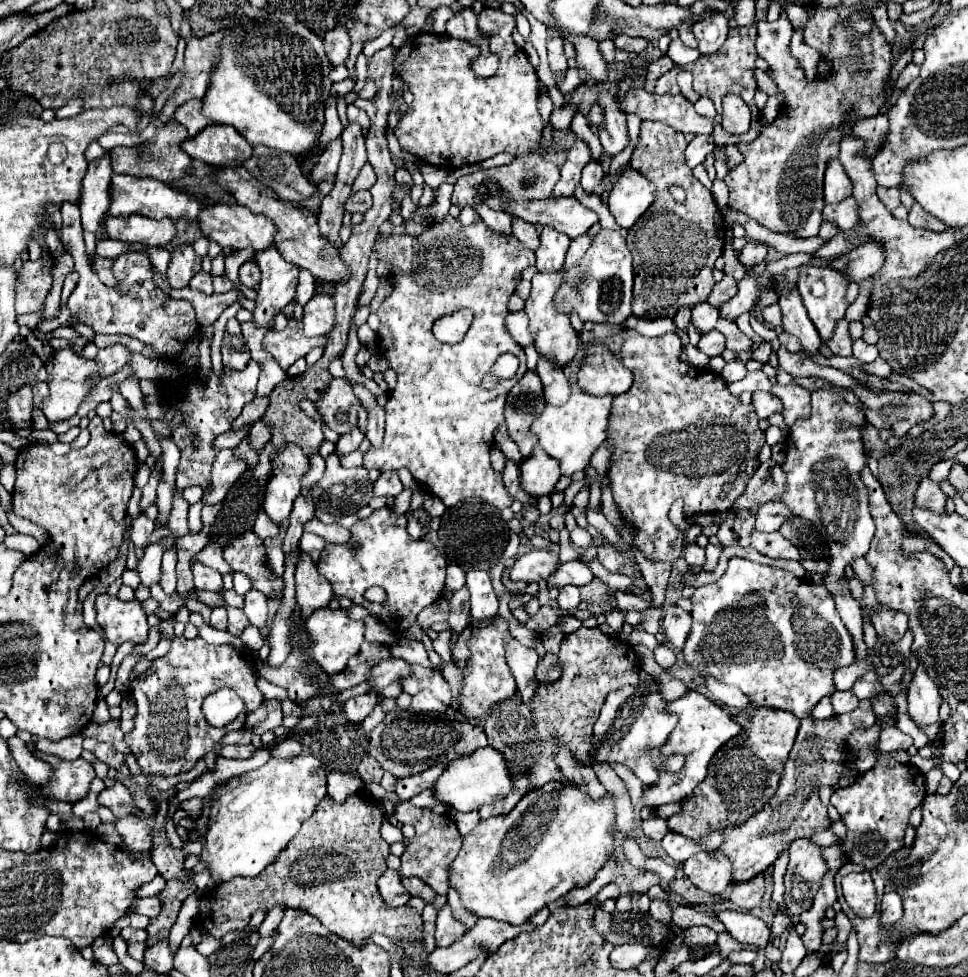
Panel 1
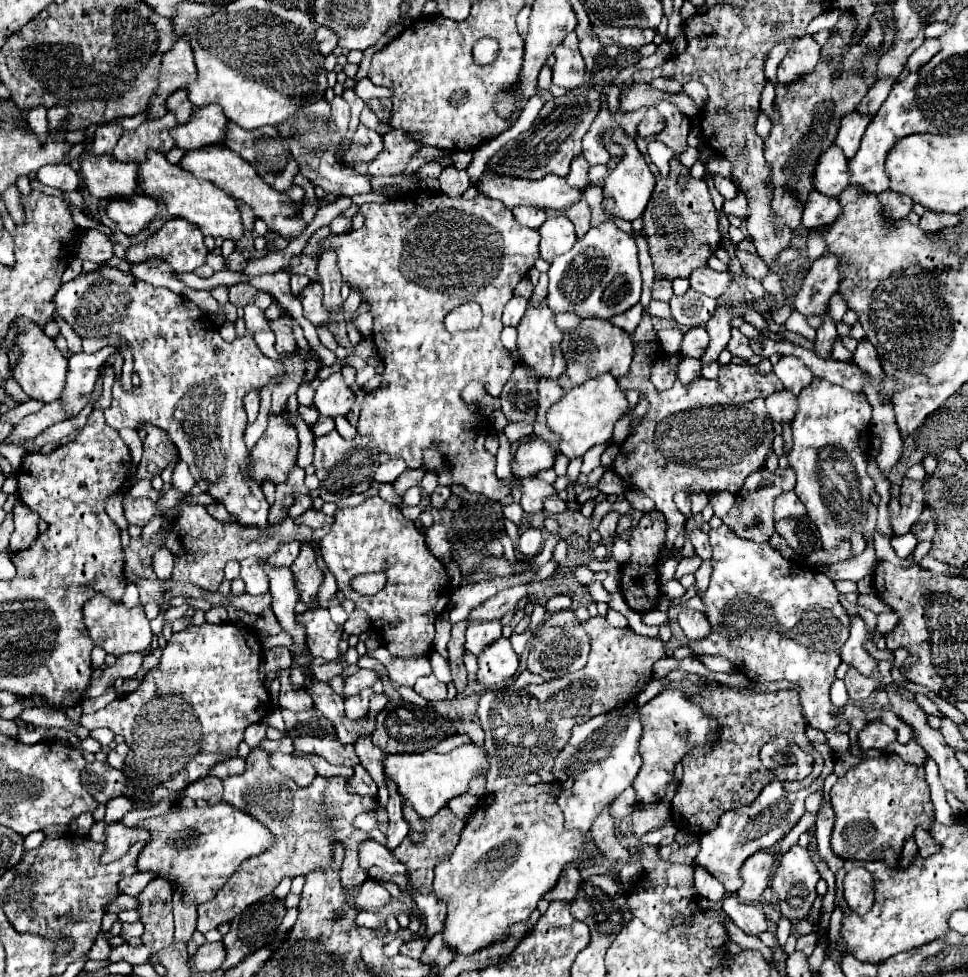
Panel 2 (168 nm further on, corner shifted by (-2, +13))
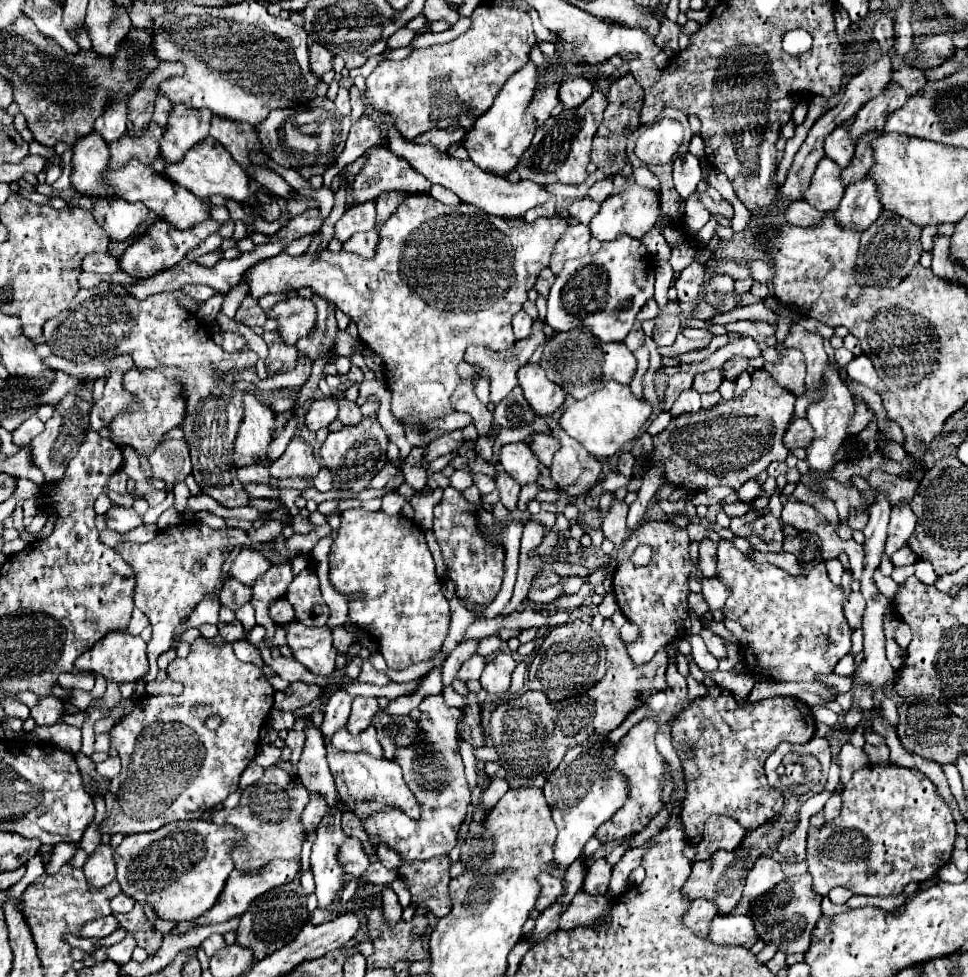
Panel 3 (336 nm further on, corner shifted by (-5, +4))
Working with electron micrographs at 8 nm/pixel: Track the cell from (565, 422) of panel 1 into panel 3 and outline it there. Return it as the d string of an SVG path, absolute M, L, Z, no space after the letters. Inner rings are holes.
M609 381L603 389L587 395L585 399L573 401L559 417L559 425L569 437L577 439L595 459L607 459L615 455L633 437L637 437L639 429L649 417L651 405L647 401L637 399L627 385Z

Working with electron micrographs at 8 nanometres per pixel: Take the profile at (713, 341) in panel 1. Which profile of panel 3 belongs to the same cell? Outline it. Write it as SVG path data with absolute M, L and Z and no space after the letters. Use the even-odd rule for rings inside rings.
M681 371L671 375L671 379L667 381L667 389L665 389L665 401L663 401L663 409L669 411L673 401L679 397L679 393L683 389L689 389L693 385L693 375L689 371Z

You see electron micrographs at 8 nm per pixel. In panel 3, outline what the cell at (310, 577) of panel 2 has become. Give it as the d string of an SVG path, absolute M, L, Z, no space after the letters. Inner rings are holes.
M303 569L299 575L295 575L285 597L293 605L297 621L311 627L321 627L327 623L329 607L321 597L319 579L313 569Z

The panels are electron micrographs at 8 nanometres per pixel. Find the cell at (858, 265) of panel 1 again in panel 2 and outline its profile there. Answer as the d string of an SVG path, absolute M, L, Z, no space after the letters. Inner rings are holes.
M822 256L814 262L798 294L794 296L794 306L802 316L822 316L822 310L828 310L828 300L840 284L838 266L838 258L834 256Z

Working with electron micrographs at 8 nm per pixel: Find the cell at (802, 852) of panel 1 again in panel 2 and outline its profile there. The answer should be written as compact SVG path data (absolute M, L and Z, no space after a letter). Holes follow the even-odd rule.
M794 844L780 860L778 872L772 878L772 892L778 898L780 914L792 924L808 918L816 900L816 884L820 874L810 858L808 848Z

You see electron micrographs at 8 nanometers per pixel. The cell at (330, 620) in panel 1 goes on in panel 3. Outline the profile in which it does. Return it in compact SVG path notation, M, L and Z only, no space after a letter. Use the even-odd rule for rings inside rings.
M297 621L287 629L287 645L291 647L295 659L311 673L329 675L335 671L337 649L327 625L307 627Z

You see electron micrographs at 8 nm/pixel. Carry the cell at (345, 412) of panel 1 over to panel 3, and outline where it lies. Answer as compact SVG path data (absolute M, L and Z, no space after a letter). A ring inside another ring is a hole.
M327 397L327 399L317 399L311 403L307 415L305 415L305 423L311 431L317 431L321 427L327 427L329 423L333 423L337 419L339 413L339 405L337 405L337 397Z

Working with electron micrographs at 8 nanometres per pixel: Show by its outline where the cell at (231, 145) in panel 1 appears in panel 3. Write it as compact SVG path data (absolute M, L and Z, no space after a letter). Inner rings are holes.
M175 105L161 139L161 157L171 163L181 161L193 145L209 135L211 117L211 111L187 111L187 107Z

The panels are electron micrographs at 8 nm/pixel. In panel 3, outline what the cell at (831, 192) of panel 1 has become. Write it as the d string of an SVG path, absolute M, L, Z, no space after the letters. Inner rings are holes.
M823 157L813 173L809 189L803 193L803 199L817 207L819 211L835 211L843 199L845 185L841 181L841 167L831 159Z

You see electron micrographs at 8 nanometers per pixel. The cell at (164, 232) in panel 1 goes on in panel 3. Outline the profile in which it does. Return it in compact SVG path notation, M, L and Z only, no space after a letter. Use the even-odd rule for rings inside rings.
M119 197L99 199L93 205L93 215L113 241L127 241L141 223L147 221L149 209L143 203L129 203Z

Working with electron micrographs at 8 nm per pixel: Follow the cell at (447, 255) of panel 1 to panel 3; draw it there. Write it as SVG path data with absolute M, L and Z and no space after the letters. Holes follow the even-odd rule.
M419 193L419 195L407 195L405 201L397 207L397 211L379 225L379 243L375 249L373 257L361 257L357 253L349 253L349 251L329 251L323 249L321 255L317 253L303 253L299 257L291 257L287 253L279 253L277 257L265 259L257 265L253 265L251 269L245 271L245 277L249 281L249 295L253 299L259 299L267 293L289 293L289 291L297 291L301 287L311 287L315 295L319 295L321 299L333 303L337 309L341 309L345 315L349 315L351 319L359 317L357 325L359 325L359 337L371 347L375 349L381 357L383 357L383 365L385 365L385 381L391 389L391 413L397 421L405 423L405 425L419 425L419 427L429 427L435 425L437 419L443 419L445 415L453 413L453 405L451 405L451 395L453 391L461 385L461 377L457 375L457 365L463 361L463 353L465 347L471 343L471 335L477 335L481 345L489 345L493 349L509 349L515 343L513 331L511 331L511 317L521 311L521 305L527 301L527 293L529 289L535 287L535 281L539 277L539 271L545 269L549 265L549 251L553 249L553 243L557 243L557 239L567 230L568 221L555 215L551 218L540 217L535 223L525 223L523 219L503 219L503 217L491 217L485 215L483 211L477 211L475 207L469 207L467 203L459 203L459 205L445 205L437 199L433 199L427 193Z

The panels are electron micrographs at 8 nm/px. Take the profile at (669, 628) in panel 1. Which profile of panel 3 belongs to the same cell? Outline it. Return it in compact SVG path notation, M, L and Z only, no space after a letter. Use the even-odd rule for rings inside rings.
M701 629L699 637L705 641L705 645L707 645L709 653L711 653L711 655L715 655L717 659L721 659L721 657L725 657L725 655L727 655L727 649L725 649L723 639L721 639L719 635L715 635L713 631L709 631L709 629Z

